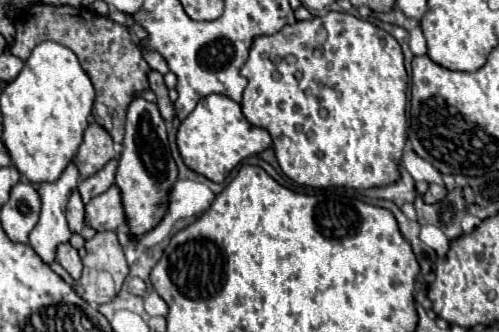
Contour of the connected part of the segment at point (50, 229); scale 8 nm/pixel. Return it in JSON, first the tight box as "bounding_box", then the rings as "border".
{"bounding_box":[29,163,79,265],"border":[[[71,163],[55,183],[41,183],[39,195],[43,201],[39,221],[29,235],[29,245],[41,257],[43,263],[51,265],[55,261],[57,247],[71,239],[71,231],[65,221],[65,205],[71,191],[77,187],[79,173]]]}

